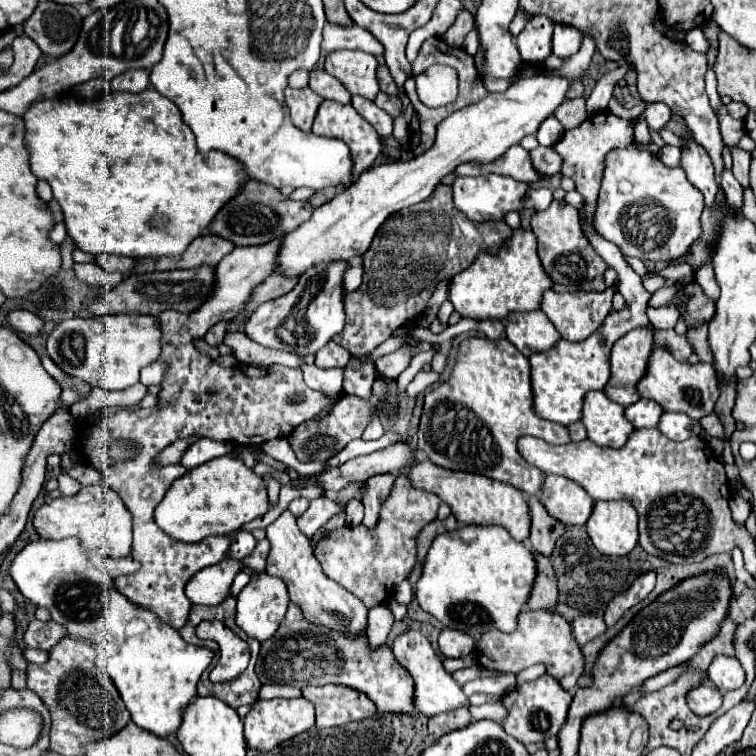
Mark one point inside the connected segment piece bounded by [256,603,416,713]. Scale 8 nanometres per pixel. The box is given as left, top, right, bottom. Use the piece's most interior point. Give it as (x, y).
(301, 654)

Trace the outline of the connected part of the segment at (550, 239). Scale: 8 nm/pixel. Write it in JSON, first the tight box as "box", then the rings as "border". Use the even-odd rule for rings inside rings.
{"box":[530,199,608,287],"border":[[[564,199],[560,201],[552,201],[552,205],[542,211],[542,213],[534,213],[530,227],[538,239],[538,257],[540,263],[546,271],[546,275],[552,279],[554,285],[566,285],[566,287],[580,287],[584,281],[592,281],[598,273],[602,275],[604,269],[608,267],[602,257],[598,257],[592,249],[592,245],[588,243],[588,239],[584,237],[582,229],[580,229],[580,215],[578,211],[568,205]]]}

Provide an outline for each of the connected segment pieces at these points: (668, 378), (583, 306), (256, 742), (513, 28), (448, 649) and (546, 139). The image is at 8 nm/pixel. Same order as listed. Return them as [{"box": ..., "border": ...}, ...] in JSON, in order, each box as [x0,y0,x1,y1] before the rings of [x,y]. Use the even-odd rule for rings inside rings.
[{"box":[638,349,720,419],"border":[[[654,349],[654,353],[650,353],[646,373],[642,381],[638,381],[638,395],[656,401],[666,411],[682,411],[692,419],[700,419],[714,411],[714,405],[720,397],[718,387],[720,385],[716,381],[716,371],[710,363],[702,363],[702,361],[694,365],[688,361],[682,363],[682,361],[676,361],[668,351]]]},{"box":[540,287,614,341],"border":[[[552,287],[546,289],[546,295],[542,295],[540,309],[546,313],[546,317],[552,321],[552,325],[562,333],[562,339],[568,341],[582,341],[590,333],[594,333],[606,315],[612,311],[612,295],[614,289],[606,289],[602,293],[586,293],[586,291],[570,291],[570,293],[558,293]]]},{"box":[244,699,314,751],"border":[[[260,699],[250,707],[248,715],[244,717],[244,739],[248,749],[270,751],[282,741],[288,741],[290,737],[296,737],[310,727],[314,727],[314,705],[308,699]]]},{"box":[510,9,530,37],"border":[[[520,9],[520,11],[518,11],[518,15],[514,17],[514,21],[510,23],[510,33],[516,37],[516,35],[526,27],[526,21],[528,21],[528,19],[530,19],[530,17],[526,15],[526,11],[522,11],[522,9]]]},{"box":[438,627,474,657],"border":[[[444,627],[438,637],[438,647],[444,657],[468,657],[474,649],[474,639],[466,633]]]},{"box":[536,117,564,147],"border":[[[548,117],[548,119],[540,125],[540,129],[538,129],[538,133],[536,133],[536,139],[538,139],[540,145],[552,147],[552,145],[556,145],[556,143],[562,139],[562,133],[564,133],[562,123],[560,123],[556,117]]]}]

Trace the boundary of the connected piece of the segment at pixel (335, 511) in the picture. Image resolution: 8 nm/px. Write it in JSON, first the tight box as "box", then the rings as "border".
{"box":[298,497,348,539],"border":[[[318,497],[318,499],[310,501],[308,511],[298,517],[298,529],[308,539],[312,539],[314,533],[324,523],[328,523],[334,515],[346,515],[346,507],[348,507],[348,503],[338,503],[336,499],[330,499],[330,497]]]}

